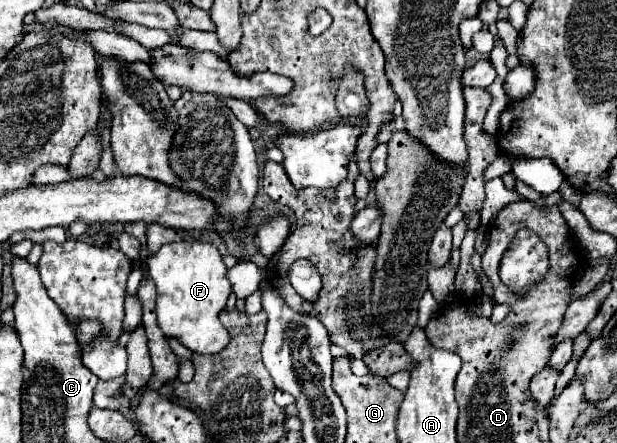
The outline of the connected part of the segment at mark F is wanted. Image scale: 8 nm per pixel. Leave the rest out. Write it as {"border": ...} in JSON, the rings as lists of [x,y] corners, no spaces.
{"border":[[[195,240],[195,242],[173,242],[165,244],[159,252],[149,256],[145,260],[149,276],[157,284],[157,322],[159,328],[167,338],[175,338],[179,344],[189,348],[191,352],[197,354],[217,354],[229,344],[229,332],[225,326],[219,322],[219,312],[225,308],[227,296],[231,292],[231,284],[225,278],[225,264],[221,260],[221,254],[217,246]]]}

